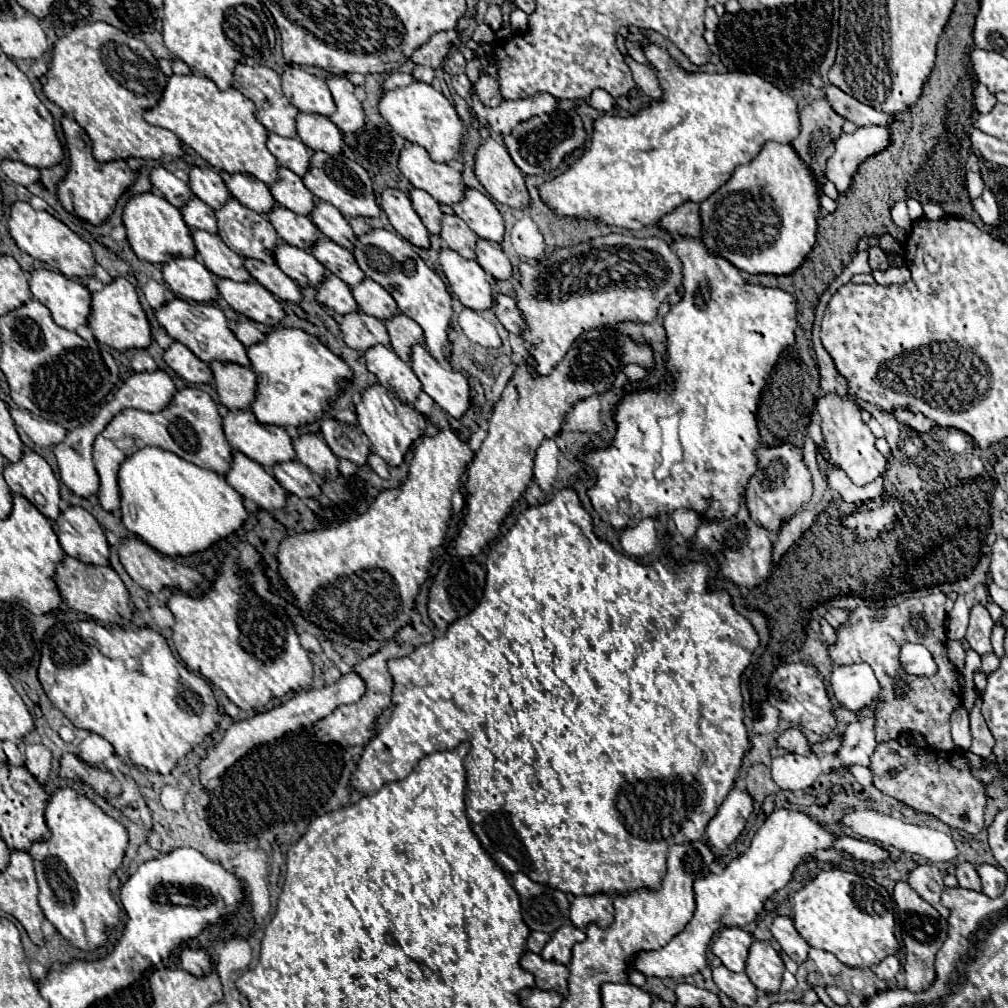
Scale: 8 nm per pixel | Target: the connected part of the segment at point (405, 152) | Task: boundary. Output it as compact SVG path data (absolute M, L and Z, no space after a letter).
M405 144L399 156L399 170L415 188L429 192L439 204L453 206L465 198L461 172L449 164L431 160L429 152L417 144Z

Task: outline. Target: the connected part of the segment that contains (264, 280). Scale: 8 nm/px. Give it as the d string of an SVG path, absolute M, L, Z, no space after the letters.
M247 258L245 268L261 286L265 286L269 292L273 292L279 300L295 302L295 304L301 302L301 288L289 276L285 276L285 272L281 272L281 268L277 268L277 264L265 264L265 262Z

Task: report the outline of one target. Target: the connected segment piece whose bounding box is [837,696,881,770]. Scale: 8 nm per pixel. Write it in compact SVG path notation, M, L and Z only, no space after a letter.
M881 698L873 700L873 704L861 708L857 722L849 724L845 730L843 746L837 750L837 758L841 760L839 770L849 770L855 764L869 766L869 756L873 754L875 740L875 714L881 704Z

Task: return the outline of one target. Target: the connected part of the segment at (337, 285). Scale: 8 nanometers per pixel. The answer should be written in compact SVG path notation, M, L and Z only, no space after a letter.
M331 272L327 274L325 282L319 286L319 292L317 292L317 300L325 306L325 308L331 308L333 312L345 316L349 312L357 312L359 306L351 294L351 288L339 280L337 276L333 276Z

